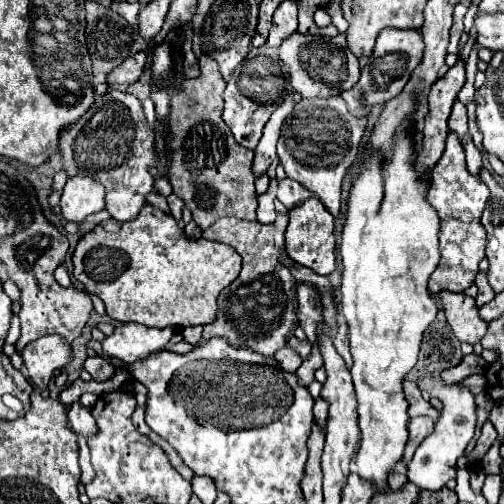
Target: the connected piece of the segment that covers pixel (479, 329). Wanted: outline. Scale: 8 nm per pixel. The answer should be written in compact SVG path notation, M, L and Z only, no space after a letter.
M439 292L439 296L447 316L447 324L451 326L459 342L477 344L485 336L487 324L479 318L479 312L475 308L475 298L455 292Z

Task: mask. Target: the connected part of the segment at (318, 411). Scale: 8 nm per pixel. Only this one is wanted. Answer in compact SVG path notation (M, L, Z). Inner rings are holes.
M317 398L317 400L315 400L315 408L313 408L313 416L315 416L315 424L317 424L323 432L325 432L325 424L327 424L327 410L329 410L327 400Z

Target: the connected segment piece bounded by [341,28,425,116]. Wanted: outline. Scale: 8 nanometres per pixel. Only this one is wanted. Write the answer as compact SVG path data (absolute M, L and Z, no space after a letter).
M395 28L381 30L377 36L377 44L373 48L373 54L369 58L373 72L363 72L359 84L355 84L349 92L341 94L343 100L347 102L349 112L355 116L363 116L363 114L367 116L375 104L383 104L385 100L391 100L397 94L401 94L413 68L417 68L421 64L423 48L425 48L423 38L417 30L395 30Z

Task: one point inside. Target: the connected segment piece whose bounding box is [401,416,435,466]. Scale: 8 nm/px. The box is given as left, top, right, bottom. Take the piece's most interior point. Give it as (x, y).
(420, 427)

